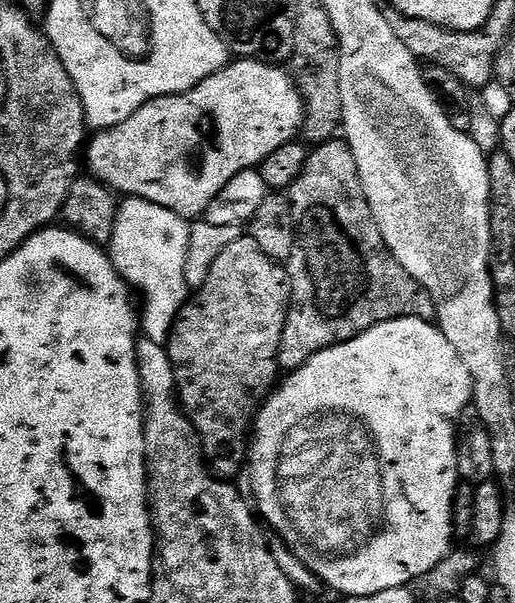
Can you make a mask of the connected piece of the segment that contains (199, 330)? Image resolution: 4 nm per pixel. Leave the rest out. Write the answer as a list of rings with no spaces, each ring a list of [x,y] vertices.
[[[241,235],[237,243],[229,243],[229,247],[217,255],[217,263],[213,263],[205,283],[175,319],[165,346],[175,368],[175,391],[183,412],[203,440],[203,455],[212,474],[220,479],[235,479],[248,464],[249,434],[264,401],[276,388],[281,373],[279,348],[290,307],[291,279],[286,268],[269,259],[269,255],[265,255],[249,235]]]

